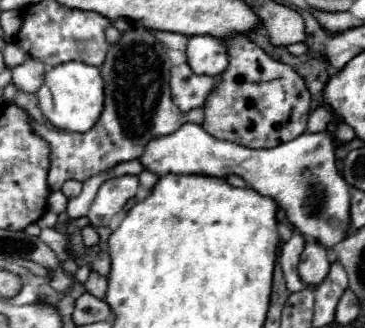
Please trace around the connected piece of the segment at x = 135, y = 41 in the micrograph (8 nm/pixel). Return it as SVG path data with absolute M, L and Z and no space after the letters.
M133 27L133 31L123 33L123 39L117 45L109 47L107 59L101 65L101 75L105 79L105 107L91 131L73 133L33 121L35 133L47 139L51 145L49 187L53 191L59 191L69 179L85 181L93 175L111 171L125 161L139 159L139 155L143 155L143 147L151 139L157 139L159 135L171 135L171 131L177 131L183 123L203 121L201 107L183 113L171 101L169 69L171 61L167 57L167 49L153 37L149 29Z

